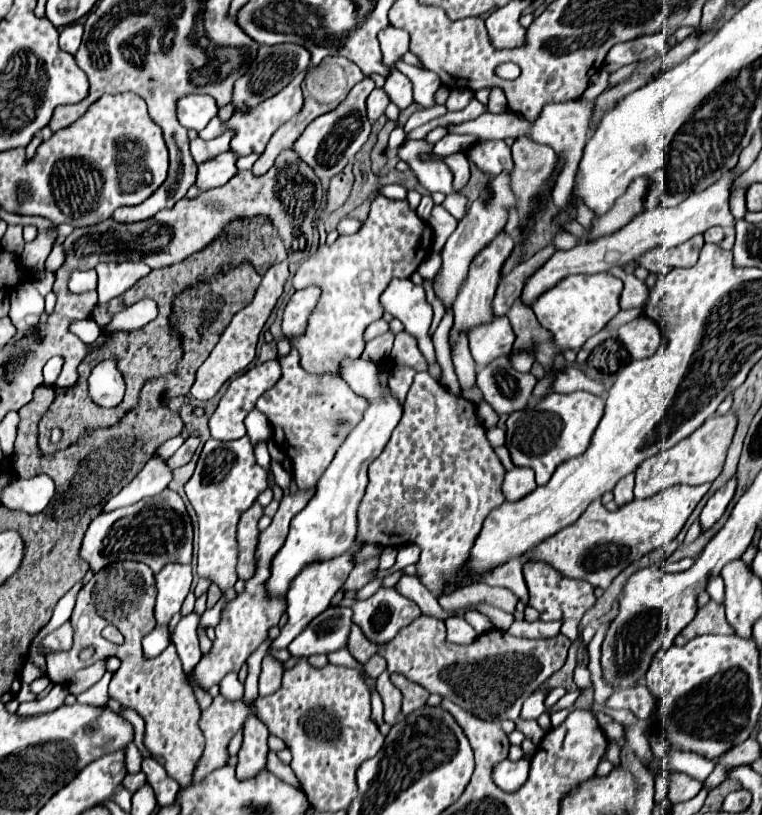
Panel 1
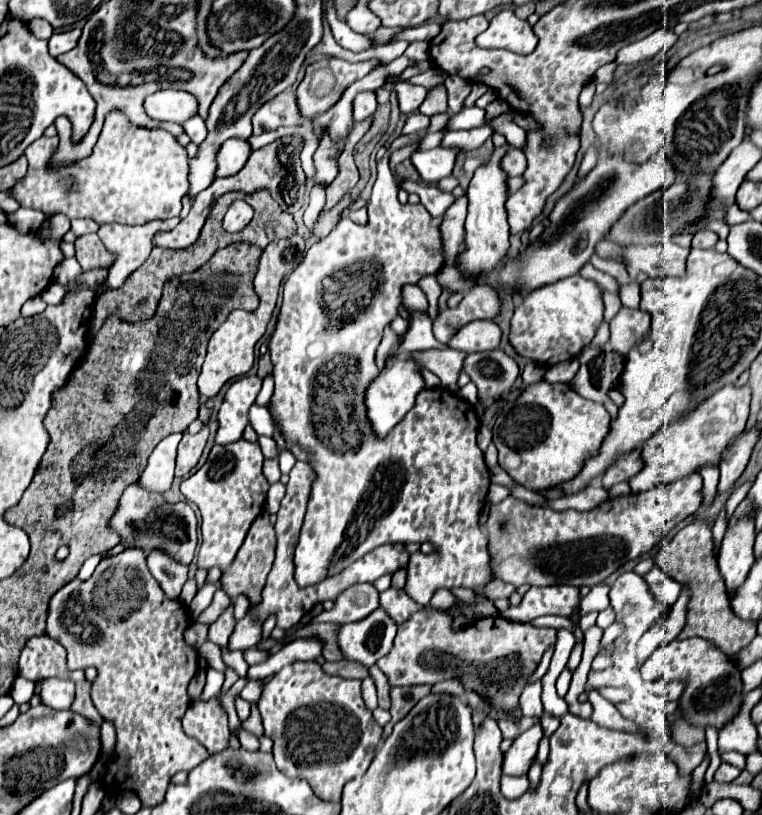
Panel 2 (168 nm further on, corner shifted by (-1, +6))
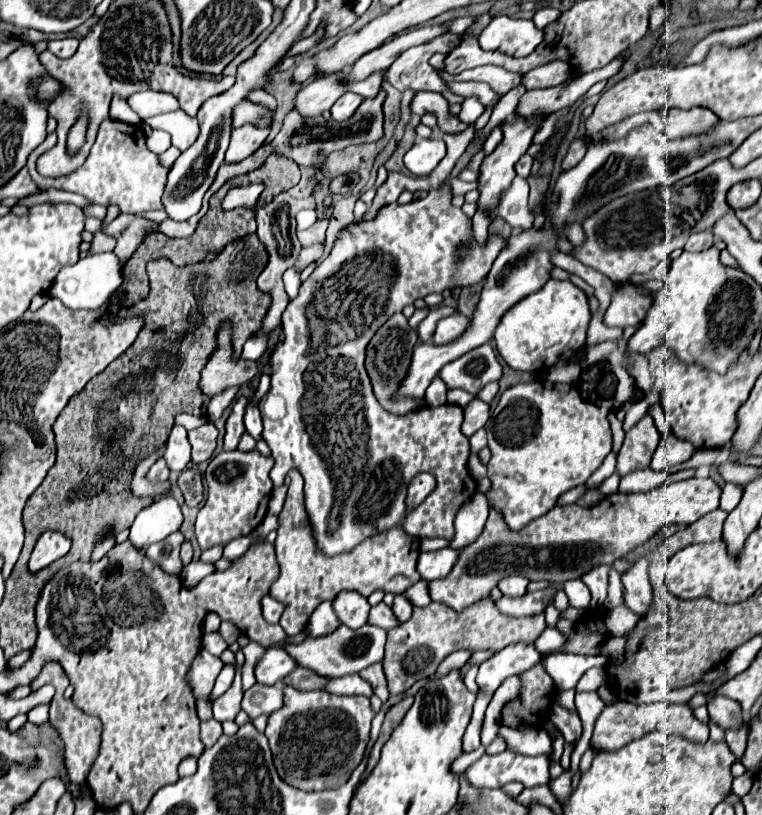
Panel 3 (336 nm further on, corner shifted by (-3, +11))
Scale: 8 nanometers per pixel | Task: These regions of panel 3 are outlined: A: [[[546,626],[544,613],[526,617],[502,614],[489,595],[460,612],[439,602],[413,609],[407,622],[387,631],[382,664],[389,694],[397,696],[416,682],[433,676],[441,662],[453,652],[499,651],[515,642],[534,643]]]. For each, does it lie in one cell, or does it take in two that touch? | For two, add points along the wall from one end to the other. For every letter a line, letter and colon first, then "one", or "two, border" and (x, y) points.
A: one

